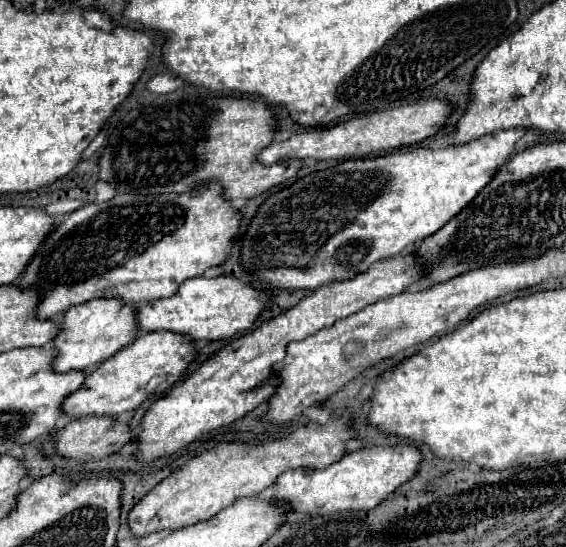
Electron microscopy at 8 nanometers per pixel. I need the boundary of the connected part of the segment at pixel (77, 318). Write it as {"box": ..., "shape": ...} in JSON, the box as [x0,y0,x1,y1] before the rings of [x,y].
{"box":[54,299,138,373],"shape":[[[90,299],[90,303],[70,307],[62,317],[60,327],[62,329],[54,339],[54,349],[58,351],[54,369],[64,373],[90,367],[90,371],[94,371],[102,361],[110,359],[138,337],[136,305],[126,307],[126,303],[118,303],[118,299]]]}

